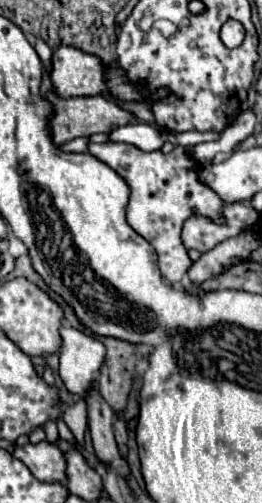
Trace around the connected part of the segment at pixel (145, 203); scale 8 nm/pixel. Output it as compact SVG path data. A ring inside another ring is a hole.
M102 143L102 145L88 145L88 151L110 165L118 175L126 179L130 185L130 203L126 209L126 217L130 227L148 239L154 249L158 251L158 265L160 273L166 281L178 283L188 267L192 265L182 241L180 241L180 229L182 223L190 215L208 215L216 223L224 223L222 219L222 199L204 183L198 181L196 163L190 159L186 147L174 147L168 155L162 151L140 151L138 147L126 145L126 143Z

